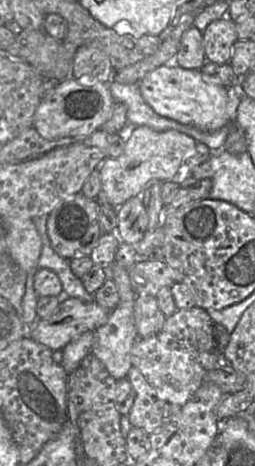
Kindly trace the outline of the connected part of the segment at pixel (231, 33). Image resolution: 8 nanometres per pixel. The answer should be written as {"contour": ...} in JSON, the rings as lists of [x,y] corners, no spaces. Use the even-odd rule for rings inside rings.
{"contour":[[[224,17],[212,21],[202,32],[206,61],[229,63],[233,46],[238,40],[236,23]]]}

